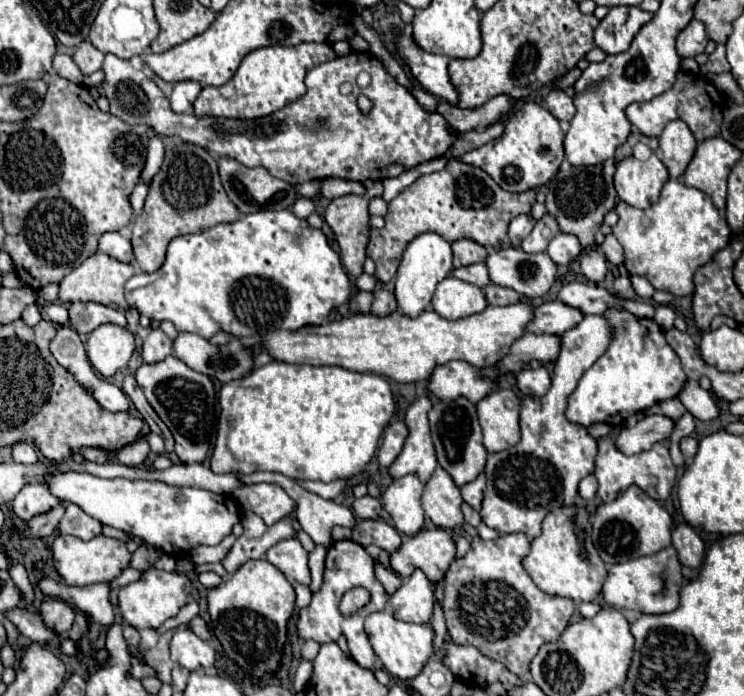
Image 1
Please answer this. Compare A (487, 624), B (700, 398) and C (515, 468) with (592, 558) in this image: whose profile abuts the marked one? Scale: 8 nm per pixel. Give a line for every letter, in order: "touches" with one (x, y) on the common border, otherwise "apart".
A: touches (537, 584)
B: apart
C: touches (546, 515)

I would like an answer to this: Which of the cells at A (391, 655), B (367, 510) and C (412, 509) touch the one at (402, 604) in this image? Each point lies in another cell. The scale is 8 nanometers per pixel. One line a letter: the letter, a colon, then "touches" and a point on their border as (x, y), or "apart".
A: touches (405, 620)
B: apart
C: apart

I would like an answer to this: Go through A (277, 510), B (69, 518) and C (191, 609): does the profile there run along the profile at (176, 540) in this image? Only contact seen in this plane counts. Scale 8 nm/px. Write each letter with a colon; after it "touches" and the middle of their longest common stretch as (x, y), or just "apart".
A: touches (235, 502)
B: touches (85, 512)
C: apart

